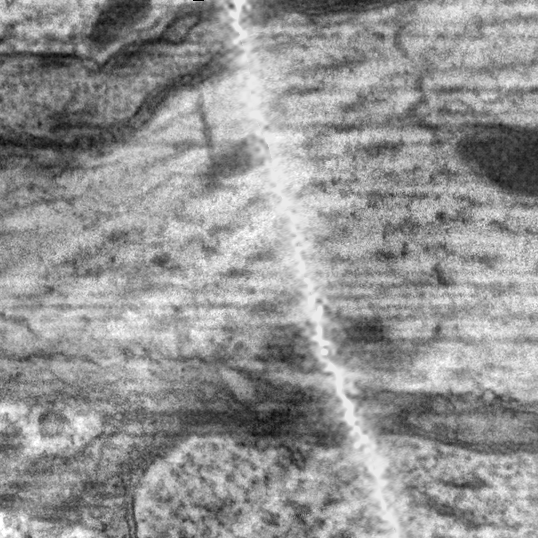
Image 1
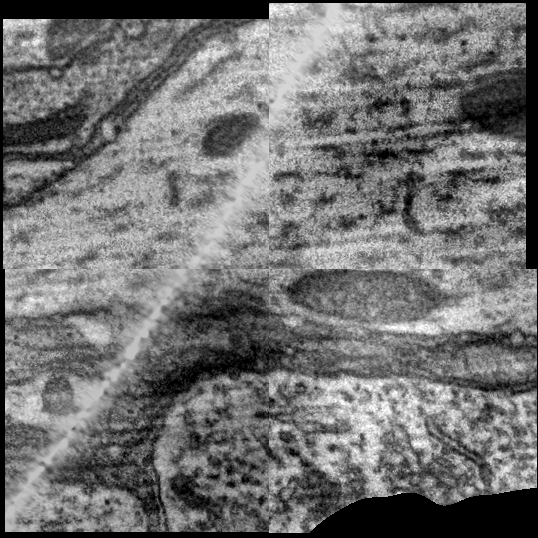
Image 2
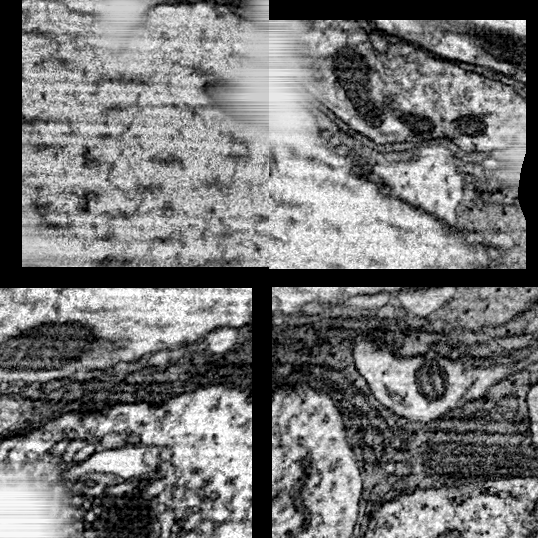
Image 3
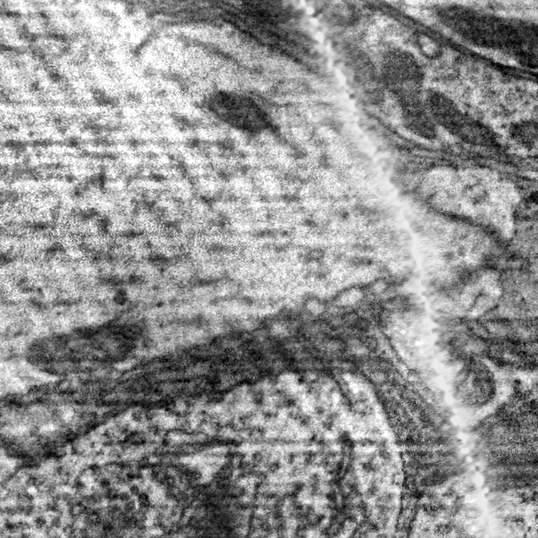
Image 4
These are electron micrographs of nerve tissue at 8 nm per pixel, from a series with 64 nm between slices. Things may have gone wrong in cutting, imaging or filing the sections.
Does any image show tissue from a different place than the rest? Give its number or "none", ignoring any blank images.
none

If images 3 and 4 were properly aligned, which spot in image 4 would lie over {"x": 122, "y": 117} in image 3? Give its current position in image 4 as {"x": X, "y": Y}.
{"x": 135, "y": 136}

